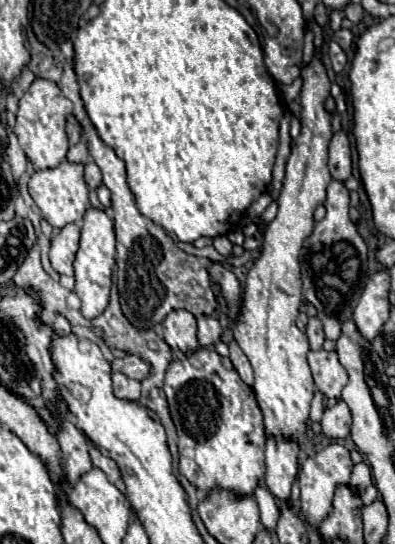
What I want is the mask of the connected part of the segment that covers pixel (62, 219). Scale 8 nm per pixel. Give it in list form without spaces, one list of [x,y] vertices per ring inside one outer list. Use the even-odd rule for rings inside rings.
[[[65,161],[65,163],[57,165],[57,167],[53,167],[53,169],[35,171],[31,181],[29,181],[29,195],[33,197],[33,201],[41,209],[43,219],[51,227],[63,229],[67,223],[81,225],[83,213],[85,213],[87,203],[89,203],[89,191],[87,191],[85,179],[83,179],[83,165]]]

